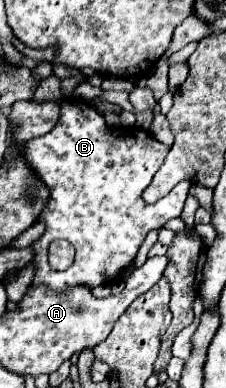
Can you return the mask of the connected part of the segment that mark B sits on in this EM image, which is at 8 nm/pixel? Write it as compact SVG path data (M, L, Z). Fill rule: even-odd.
M72 99L60 103L60 119L54 129L42 137L24 143L20 149L20 157L50 189L48 203L38 217L38 221L46 225L46 231L30 245L30 249L34 251L32 265L36 267L32 287L44 285L56 293L64 293L74 287L94 289L112 279L118 279L122 269L132 265L146 233L156 229L158 225L164 225L172 217L180 217L184 201L188 197L188 189L192 185L188 181L178 183L164 199L156 201L154 205L148 205L142 199L142 191L150 185L154 173L164 163L168 149L170 147L156 141L148 131L142 131L138 127L108 127L102 113L96 107L88 105L88 101ZM56 239L66 239L76 249L76 259L66 271L54 271L48 265L48 245Z

